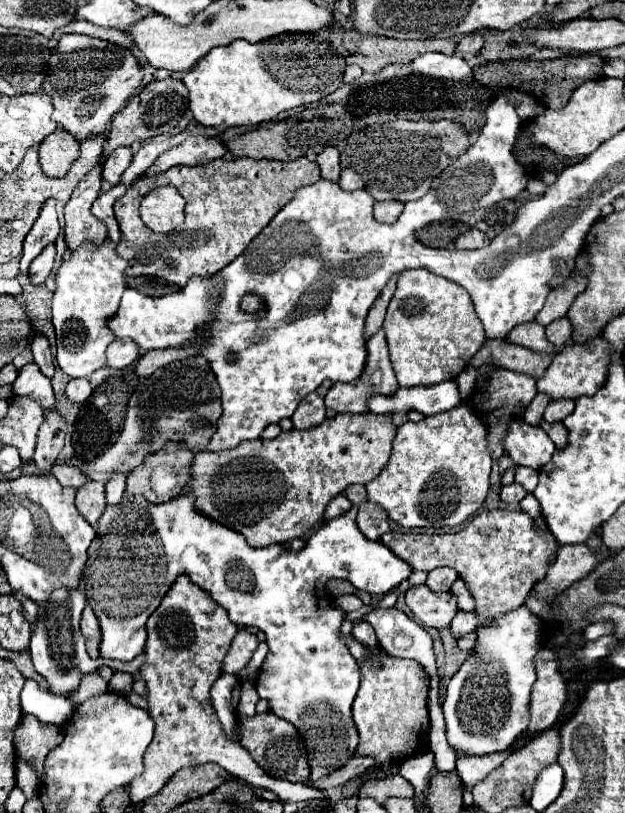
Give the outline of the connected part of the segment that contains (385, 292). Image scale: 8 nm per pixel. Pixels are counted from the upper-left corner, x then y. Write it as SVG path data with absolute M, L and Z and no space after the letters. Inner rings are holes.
M394 273L394 277L386 283L386 287L382 289L382 293L378 295L378 299L374 301L374 305L370 307L370 313L368 313L368 319L366 319L366 339L370 339L380 327L382 327L382 321L384 321L384 315L386 315L386 307L394 295L394 289L396 289L396 279L398 279L400 273Z

